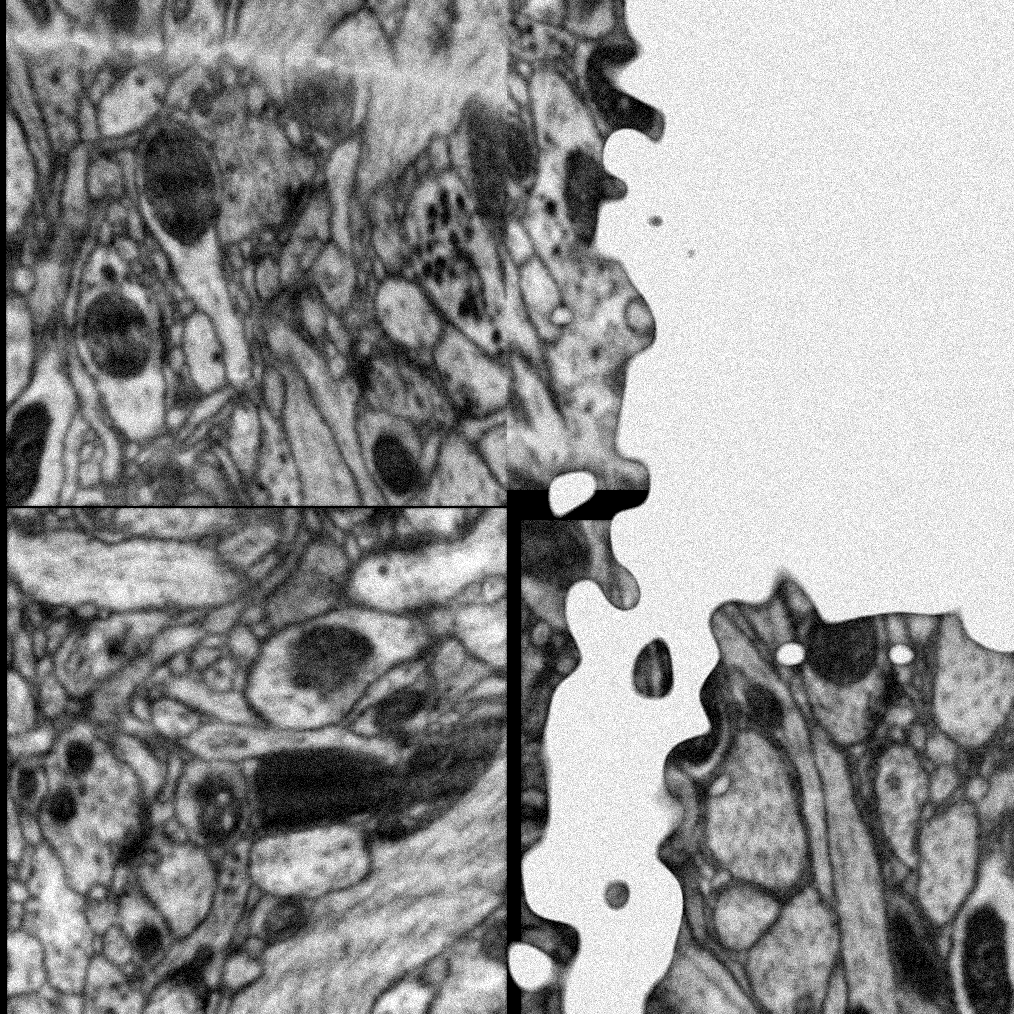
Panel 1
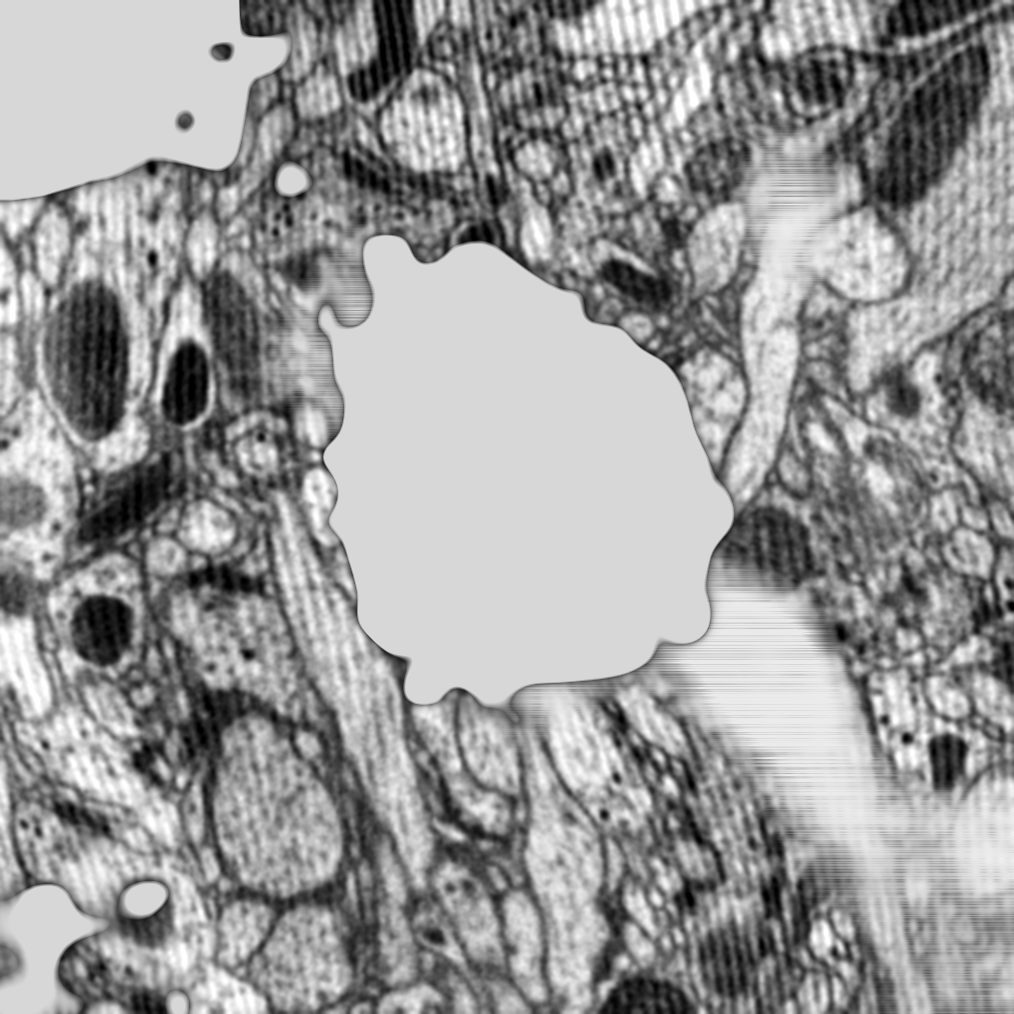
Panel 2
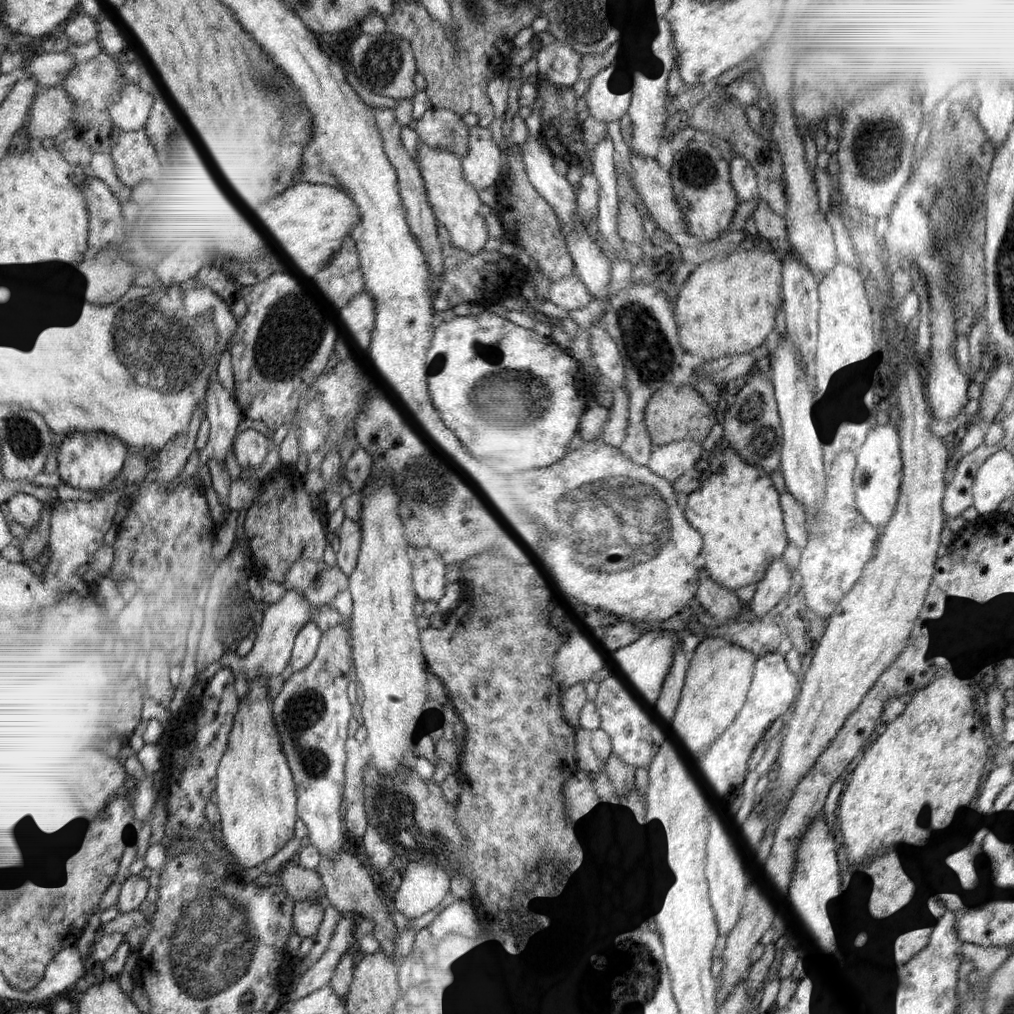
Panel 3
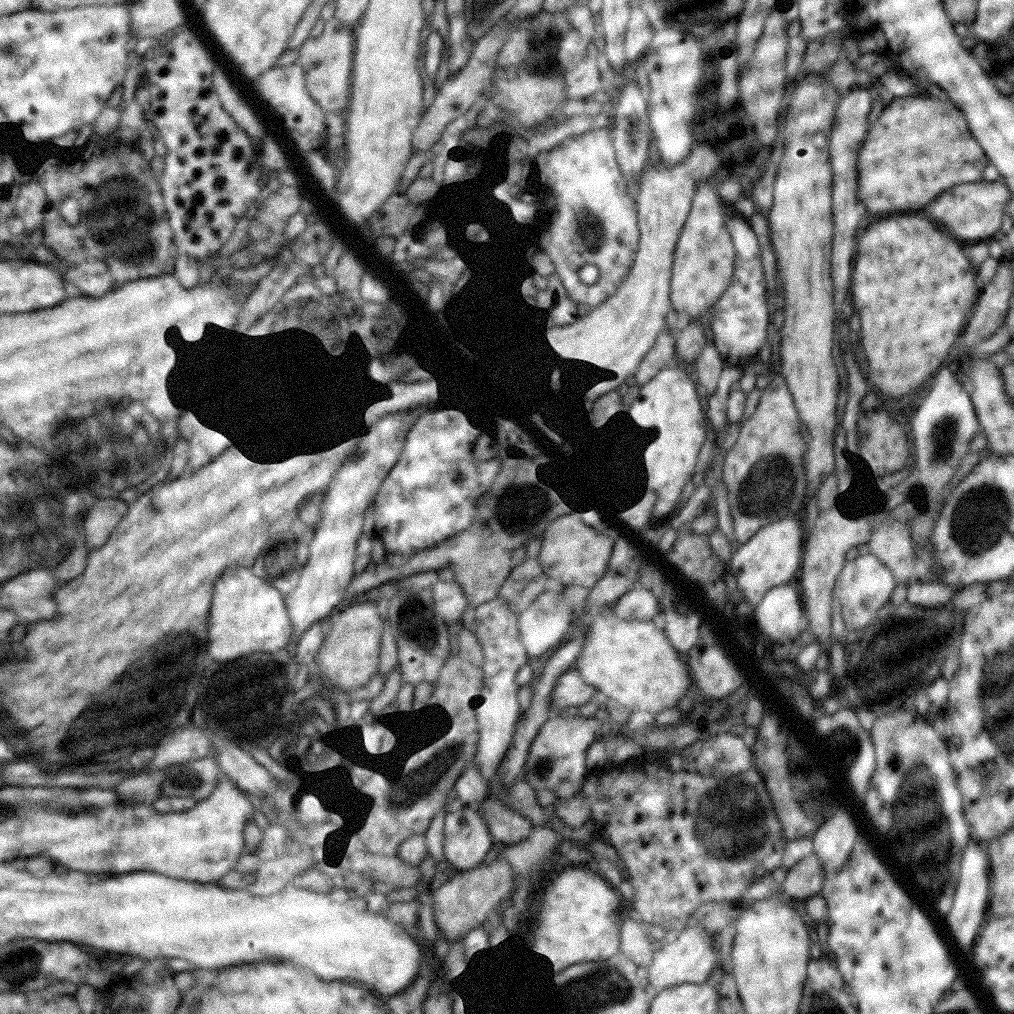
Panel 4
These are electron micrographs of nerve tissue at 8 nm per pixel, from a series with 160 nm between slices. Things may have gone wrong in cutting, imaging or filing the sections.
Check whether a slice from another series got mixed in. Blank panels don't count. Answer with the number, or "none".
none

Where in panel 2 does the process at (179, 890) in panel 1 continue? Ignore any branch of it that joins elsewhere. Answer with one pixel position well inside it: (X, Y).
(715, 248)

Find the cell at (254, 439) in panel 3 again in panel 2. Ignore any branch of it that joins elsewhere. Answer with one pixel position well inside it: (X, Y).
(943, 508)

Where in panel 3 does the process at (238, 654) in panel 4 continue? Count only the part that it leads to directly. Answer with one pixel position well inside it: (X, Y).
(300, 232)

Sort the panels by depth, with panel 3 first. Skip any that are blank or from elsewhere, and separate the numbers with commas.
3, 2, 4, 1

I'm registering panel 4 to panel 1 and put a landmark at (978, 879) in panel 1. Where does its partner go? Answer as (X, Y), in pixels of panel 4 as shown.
(678, 201)

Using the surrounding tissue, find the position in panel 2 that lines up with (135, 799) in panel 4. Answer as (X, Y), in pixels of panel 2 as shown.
(880, 43)

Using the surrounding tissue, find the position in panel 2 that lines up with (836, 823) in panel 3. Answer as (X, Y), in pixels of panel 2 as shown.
(347, 869)

